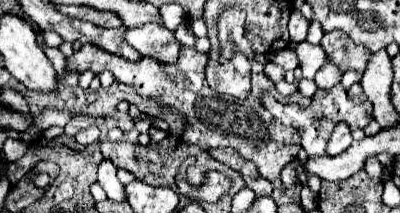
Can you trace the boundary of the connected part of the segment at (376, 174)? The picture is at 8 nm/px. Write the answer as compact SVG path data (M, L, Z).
M367 158L365 162L365 172L371 176L371 178L383 178L383 166L377 158Z

